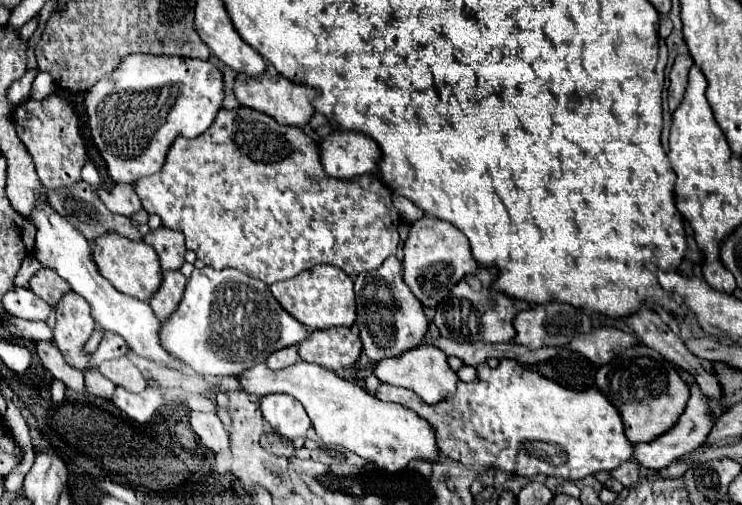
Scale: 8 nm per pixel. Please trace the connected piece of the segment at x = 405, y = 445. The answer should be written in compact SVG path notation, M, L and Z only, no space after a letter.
M261 362L255 364L251 370L239 374L237 380L243 392L255 394L257 398L263 398L273 392L285 392L295 396L303 404L307 416L313 420L317 436L325 444L351 450L367 462L375 462L381 470L399 472L415 458L431 462L437 458L435 434L423 418L399 404L377 400L353 380L345 380L333 370L323 370L323 366L297 362L287 370L273 372L267 370L267 366Z

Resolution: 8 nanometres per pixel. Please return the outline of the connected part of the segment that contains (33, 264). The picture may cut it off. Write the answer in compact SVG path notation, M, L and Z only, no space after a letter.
M28 256L23 261L17 276L15 277L15 287L29 287L31 276L42 268L41 263L32 256Z

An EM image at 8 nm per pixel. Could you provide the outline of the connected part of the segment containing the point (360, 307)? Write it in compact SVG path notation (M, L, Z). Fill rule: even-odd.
M391 256L373 272L363 272L355 278L357 326L363 352L369 360L381 362L383 358L397 358L407 350L419 346L429 330L429 320L419 300L413 298L411 288L403 282L403 264Z

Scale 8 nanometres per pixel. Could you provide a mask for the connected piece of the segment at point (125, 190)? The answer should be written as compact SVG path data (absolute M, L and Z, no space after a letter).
M117 184L109 192L99 187L95 193L105 202L105 206L111 212L117 212L117 214L123 214L123 216L131 216L141 208L141 202L139 202L133 186Z

